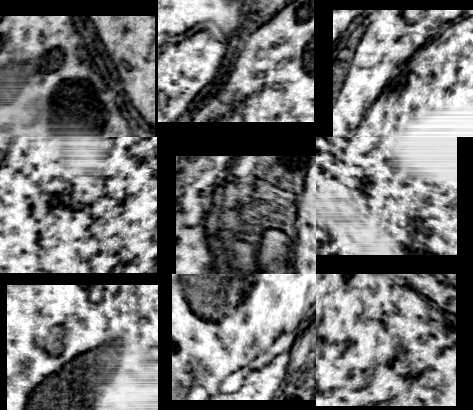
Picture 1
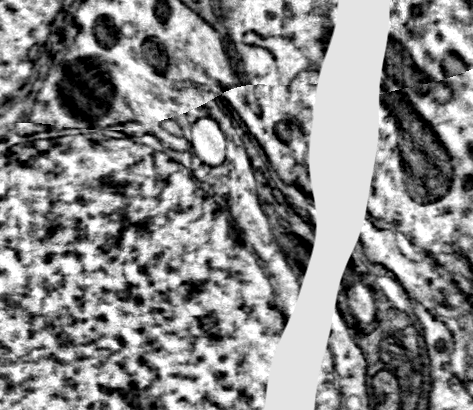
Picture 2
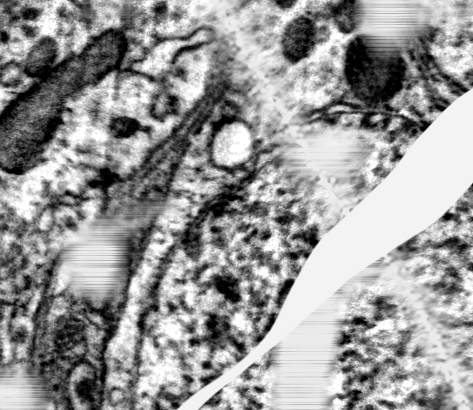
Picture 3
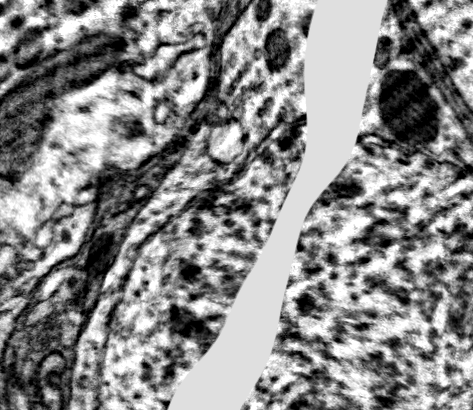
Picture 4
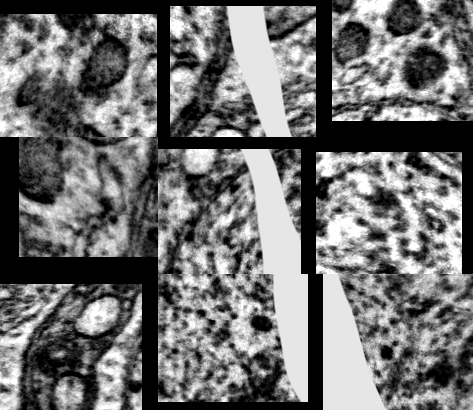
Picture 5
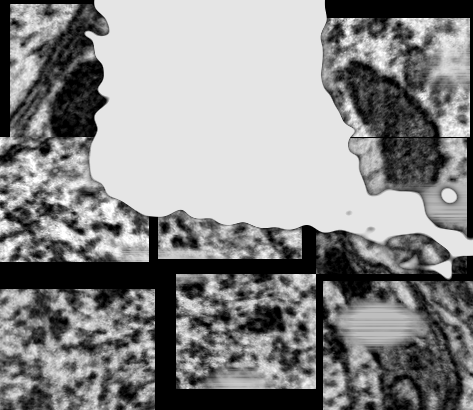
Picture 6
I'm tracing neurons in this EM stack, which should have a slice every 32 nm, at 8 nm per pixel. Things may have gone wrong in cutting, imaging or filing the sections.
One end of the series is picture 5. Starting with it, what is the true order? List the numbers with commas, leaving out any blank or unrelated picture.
5, 2, 3, 4, 6, 1

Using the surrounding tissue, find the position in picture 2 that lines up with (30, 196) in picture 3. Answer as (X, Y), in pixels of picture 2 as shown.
(414, 224)

